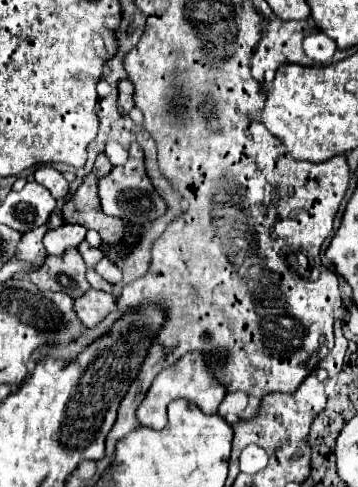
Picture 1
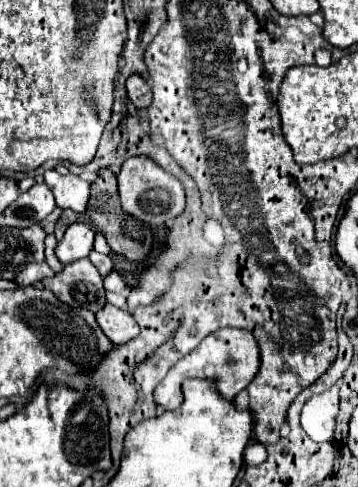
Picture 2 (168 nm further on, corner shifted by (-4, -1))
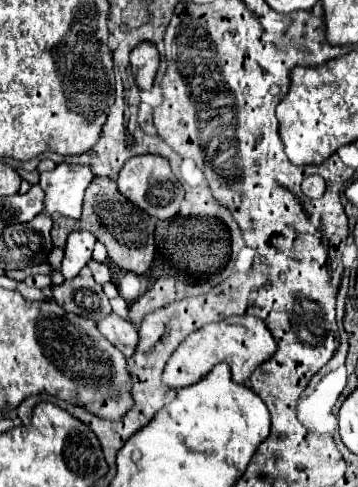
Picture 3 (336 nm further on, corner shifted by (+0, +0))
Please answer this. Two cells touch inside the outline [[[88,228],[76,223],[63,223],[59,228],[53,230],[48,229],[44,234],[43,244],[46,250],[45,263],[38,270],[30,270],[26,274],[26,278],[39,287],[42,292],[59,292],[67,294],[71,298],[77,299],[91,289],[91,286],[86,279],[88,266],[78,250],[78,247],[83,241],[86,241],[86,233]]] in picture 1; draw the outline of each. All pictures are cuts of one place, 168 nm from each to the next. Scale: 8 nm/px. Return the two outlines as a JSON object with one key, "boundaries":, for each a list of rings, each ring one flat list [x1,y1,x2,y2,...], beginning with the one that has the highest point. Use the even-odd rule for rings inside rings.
{"boundaries":[[[63,223,59,228,48,229,43,238,46,255,61,256,67,249,78,249,86,241,87,232,88,228,76,223]],[[67,249,66,253,61,256,46,256,46,260,44,261,45,263,41,265,38,270,30,270,26,274,26,278,28,278,30,282,33,282,35,286,38,286,39,290,42,290,42,292,59,292,77,299,91,289,91,286,86,279,88,266,85,265,85,261,83,261,78,249]]]}

